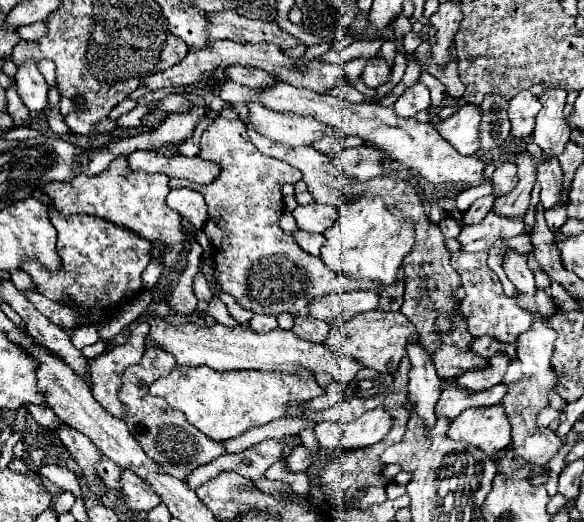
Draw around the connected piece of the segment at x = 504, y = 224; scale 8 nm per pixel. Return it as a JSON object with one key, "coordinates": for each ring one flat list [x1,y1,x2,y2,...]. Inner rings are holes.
{"coordinates":[[488,214,480,224,462,226,458,234,458,242,464,252,482,252,488,250,500,238,512,238,524,234,522,218,498,218,496,214]]}

